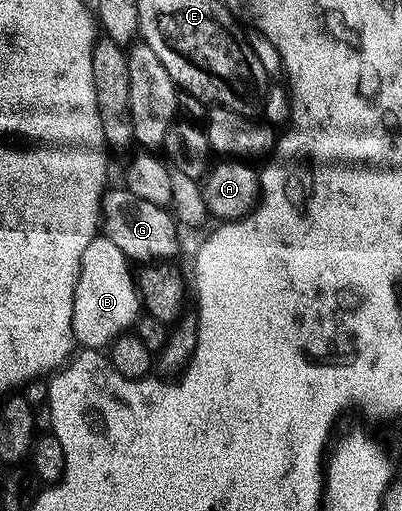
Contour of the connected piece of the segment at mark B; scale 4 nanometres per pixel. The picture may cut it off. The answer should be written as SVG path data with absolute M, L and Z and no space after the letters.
M98 236L83 248L78 262L77 283L73 285L71 328L73 340L78 347L101 350L113 339L126 333L142 313L141 296L137 292L134 271L123 252L104 236Z

